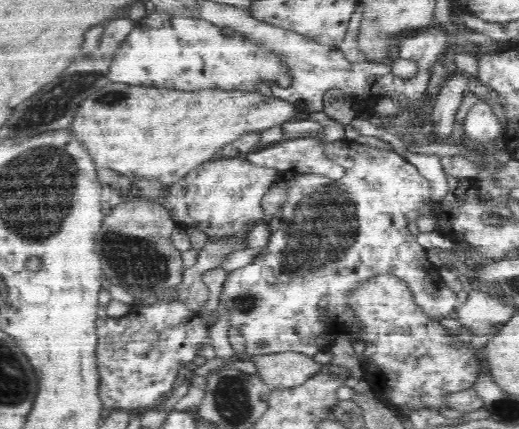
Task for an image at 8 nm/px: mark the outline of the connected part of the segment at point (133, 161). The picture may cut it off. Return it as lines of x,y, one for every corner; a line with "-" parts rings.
109,83
95,91
82,106
69,130
88,148
100,168
110,168
128,179
156,178
170,185
204,162
215,159
222,148
249,132
262,132
292,118
312,120
326,129
325,137
346,140
344,126
323,112
299,112
276,96
240,90
166,90
150,86

